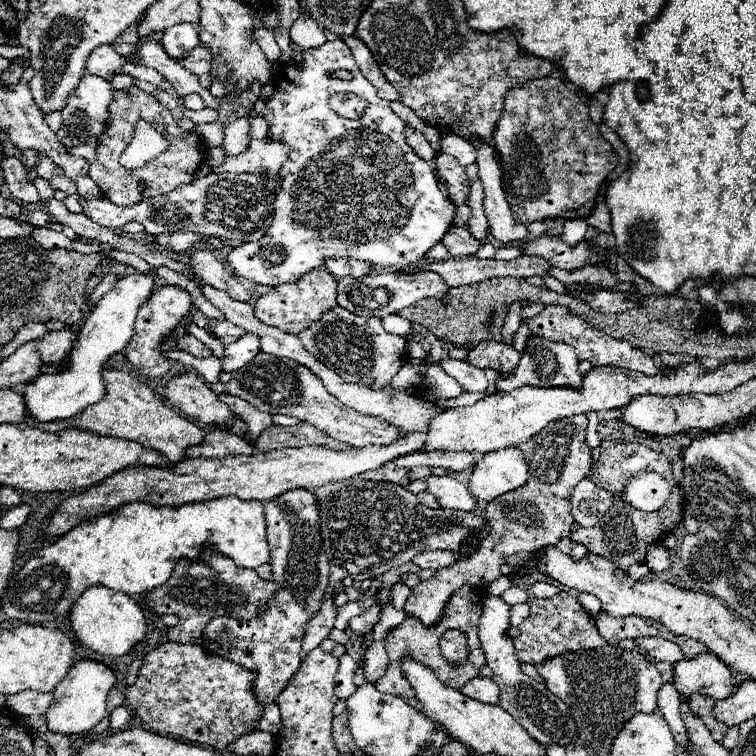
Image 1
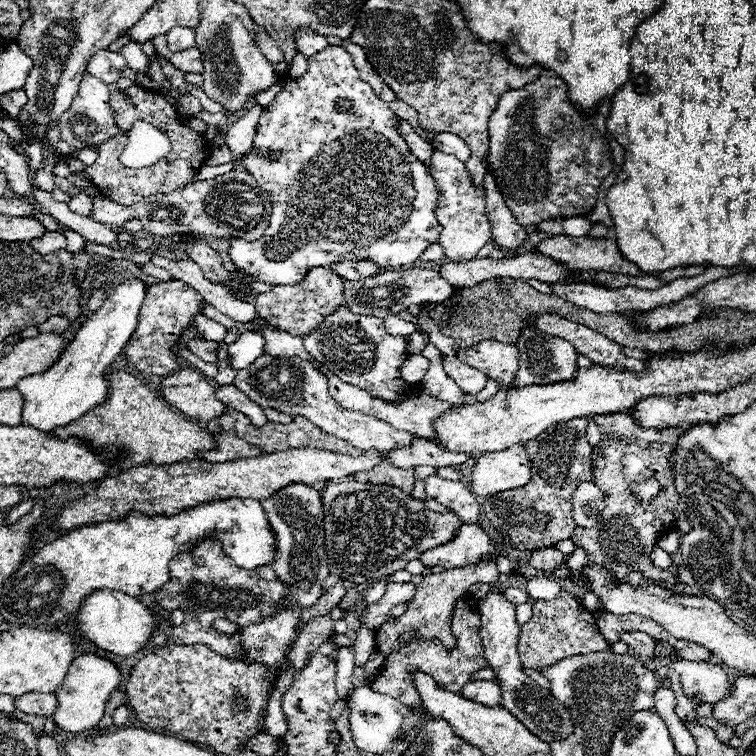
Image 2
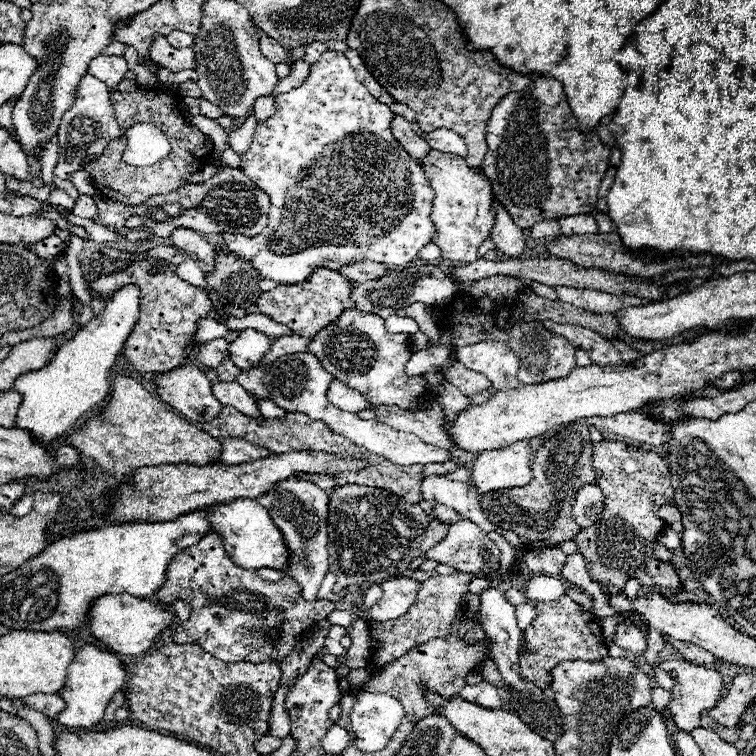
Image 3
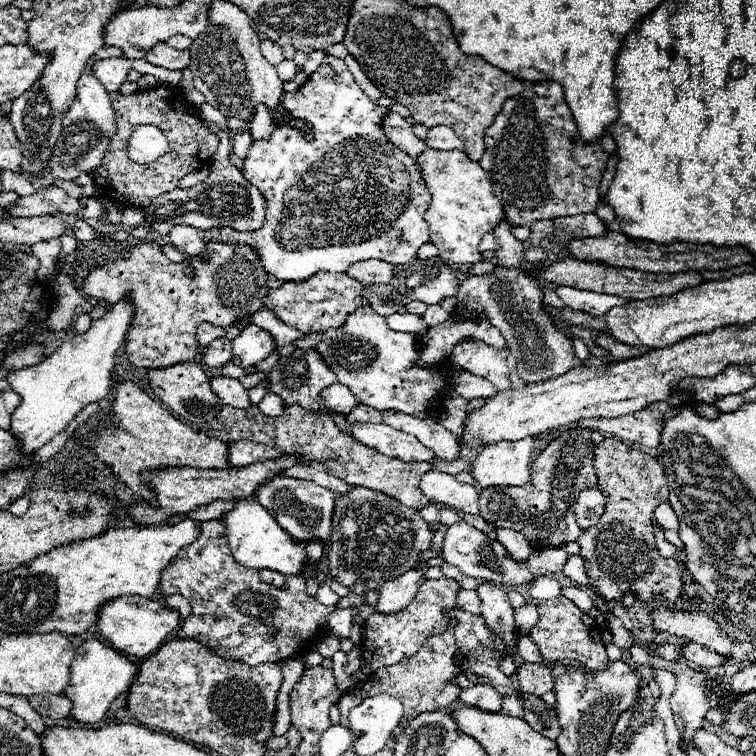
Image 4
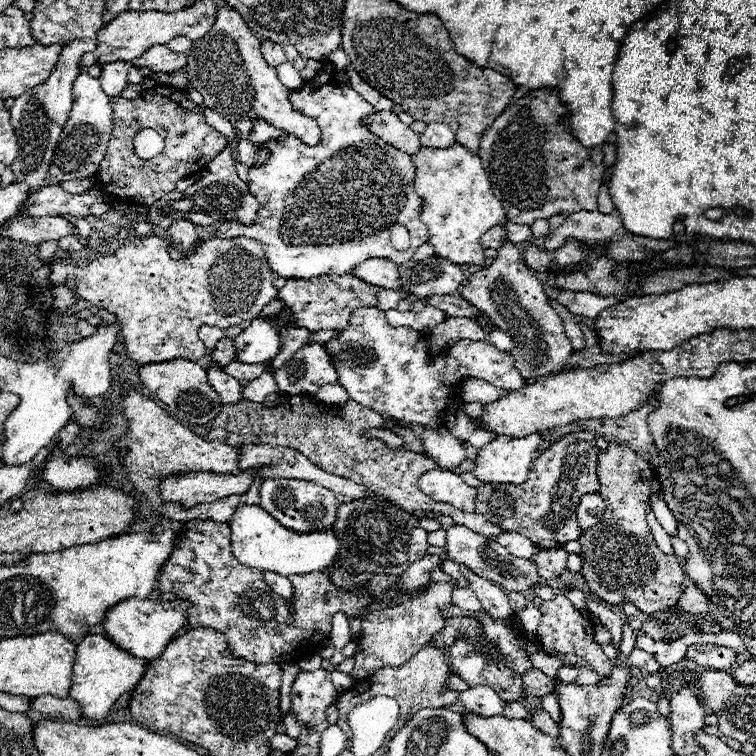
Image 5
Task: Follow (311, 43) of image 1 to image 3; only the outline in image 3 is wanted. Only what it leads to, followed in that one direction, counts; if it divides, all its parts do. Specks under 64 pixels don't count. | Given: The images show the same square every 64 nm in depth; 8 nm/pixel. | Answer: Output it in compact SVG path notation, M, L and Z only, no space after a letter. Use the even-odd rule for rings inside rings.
M314 42L314 44L308 44L308 46L302 46L304 48L304 52L306 52L306 56L304 56L304 60L306 60L306 64L308 66L312 66L328 48L326 48L326 44L320 44L320 42Z

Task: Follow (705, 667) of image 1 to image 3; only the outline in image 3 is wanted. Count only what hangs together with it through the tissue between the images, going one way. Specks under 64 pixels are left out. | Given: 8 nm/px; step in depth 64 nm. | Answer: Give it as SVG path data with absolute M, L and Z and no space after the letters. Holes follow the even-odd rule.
M666 660L660 662L660 668L666 670L674 678L674 688L672 688L672 700L670 700L670 710L676 726L682 732L692 734L694 728L700 726L700 716L704 710L710 710L716 706L716 700L720 698L722 690L722 676L720 672L704 666L696 666L686 660Z

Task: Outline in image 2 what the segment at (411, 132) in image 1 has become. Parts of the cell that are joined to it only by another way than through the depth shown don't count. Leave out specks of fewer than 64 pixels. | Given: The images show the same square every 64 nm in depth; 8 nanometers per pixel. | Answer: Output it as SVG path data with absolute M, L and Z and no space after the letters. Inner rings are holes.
M400 120L400 128L398 128L398 132L400 132L400 136L404 138L406 146L410 148L410 152L412 152L418 160L422 160L422 162L428 162L428 160L430 160L434 148L432 148L426 140L422 140L406 120Z

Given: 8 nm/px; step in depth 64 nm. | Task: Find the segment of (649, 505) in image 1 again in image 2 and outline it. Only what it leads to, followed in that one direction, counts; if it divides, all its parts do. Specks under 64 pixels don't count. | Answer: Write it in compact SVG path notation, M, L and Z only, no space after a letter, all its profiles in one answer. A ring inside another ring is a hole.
M648 480L648 482L644 482L644 484L634 484L632 488L634 488L634 494L636 494L640 500L650 502L650 498L658 494L660 484L658 484L656 480Z

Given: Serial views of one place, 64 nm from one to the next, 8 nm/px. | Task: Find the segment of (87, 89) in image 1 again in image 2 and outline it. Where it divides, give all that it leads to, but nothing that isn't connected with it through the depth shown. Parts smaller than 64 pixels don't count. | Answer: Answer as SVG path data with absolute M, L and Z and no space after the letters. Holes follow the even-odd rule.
M86 74L80 80L80 90L74 98L74 104L60 116L60 138L70 144L70 148L72 148L70 158L76 158L78 150L82 150L82 148L94 148L96 150L96 146L100 146L102 142L106 142L112 136L118 136L122 132L112 118L110 94L112 94L112 86L98 80L96 76Z

